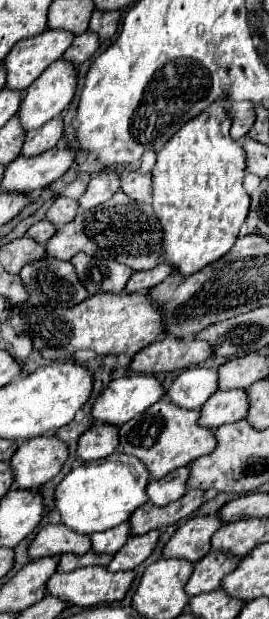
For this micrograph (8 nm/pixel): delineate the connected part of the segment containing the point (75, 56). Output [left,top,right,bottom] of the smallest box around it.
[64,31,100,65]

